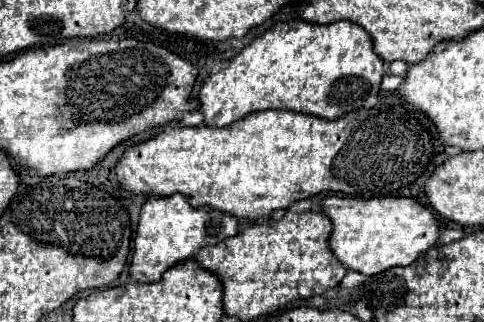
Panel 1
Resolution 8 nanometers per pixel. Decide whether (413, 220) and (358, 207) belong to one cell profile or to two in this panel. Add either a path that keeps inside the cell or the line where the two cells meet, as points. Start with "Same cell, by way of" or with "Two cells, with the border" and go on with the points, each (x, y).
Same cell, by way of (401, 215)

